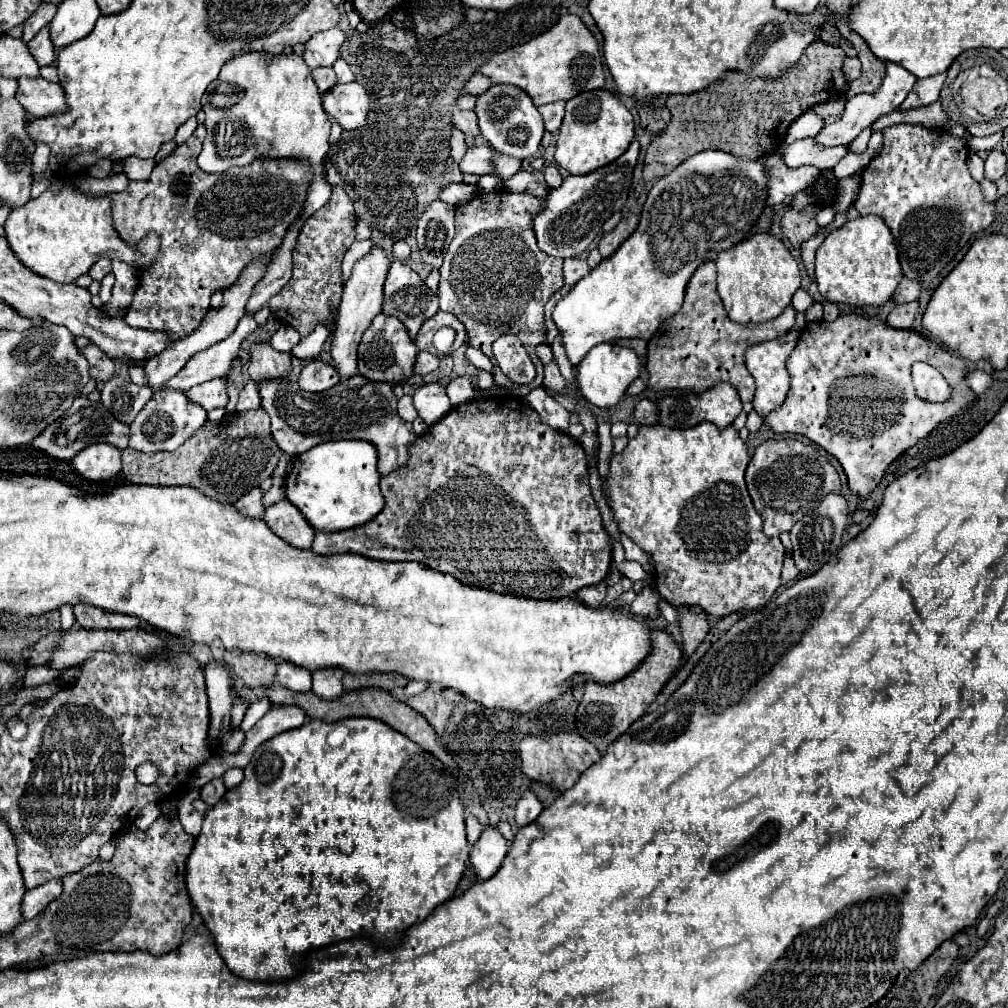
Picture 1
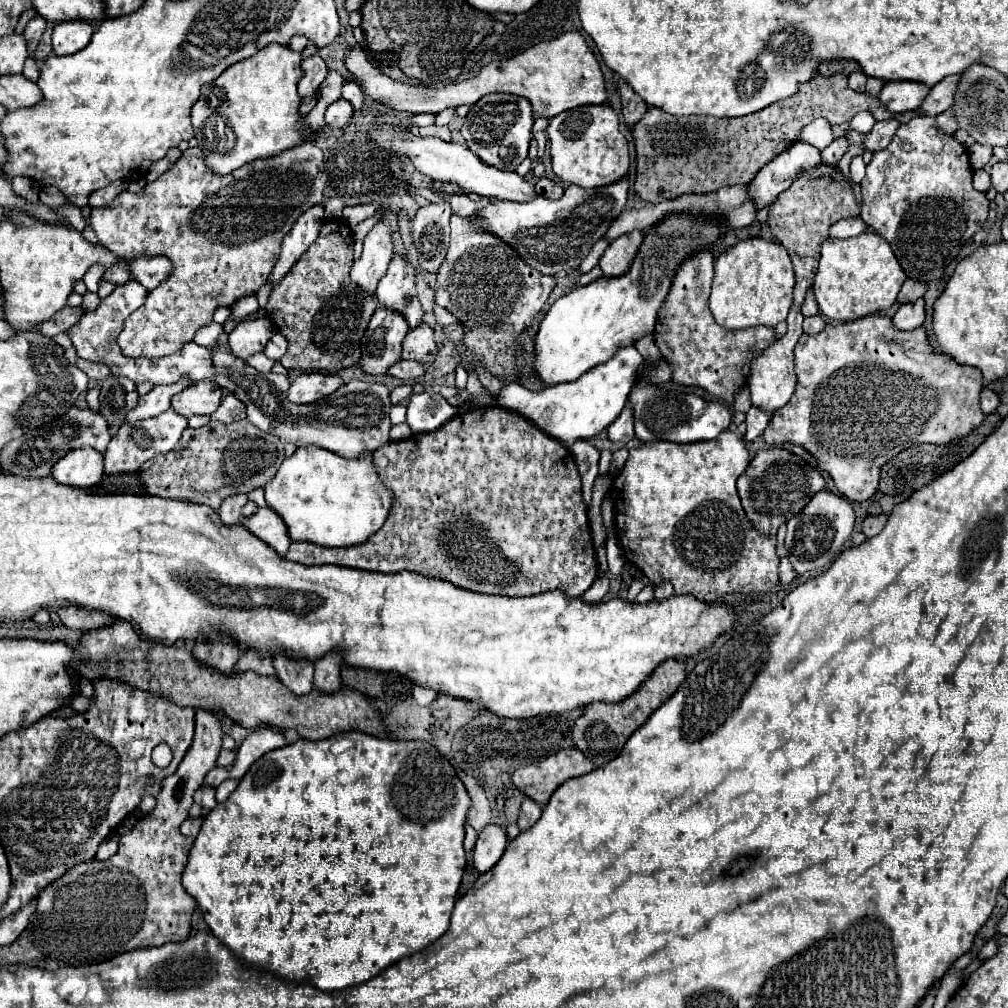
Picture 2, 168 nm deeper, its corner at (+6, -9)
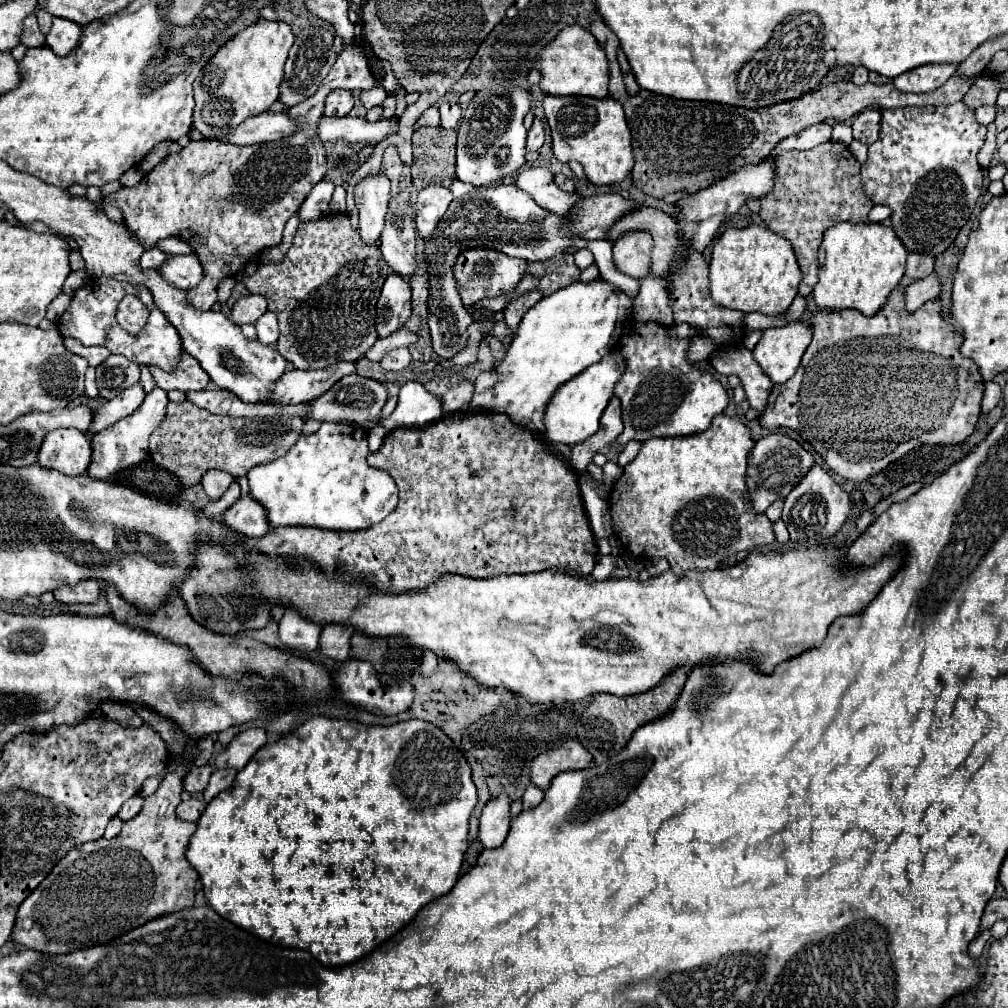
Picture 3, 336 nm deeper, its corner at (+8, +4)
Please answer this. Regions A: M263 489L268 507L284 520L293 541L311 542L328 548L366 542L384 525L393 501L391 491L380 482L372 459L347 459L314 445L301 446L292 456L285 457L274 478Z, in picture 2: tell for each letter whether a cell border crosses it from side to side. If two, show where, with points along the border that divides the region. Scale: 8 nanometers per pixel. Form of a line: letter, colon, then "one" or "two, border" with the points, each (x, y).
A: one

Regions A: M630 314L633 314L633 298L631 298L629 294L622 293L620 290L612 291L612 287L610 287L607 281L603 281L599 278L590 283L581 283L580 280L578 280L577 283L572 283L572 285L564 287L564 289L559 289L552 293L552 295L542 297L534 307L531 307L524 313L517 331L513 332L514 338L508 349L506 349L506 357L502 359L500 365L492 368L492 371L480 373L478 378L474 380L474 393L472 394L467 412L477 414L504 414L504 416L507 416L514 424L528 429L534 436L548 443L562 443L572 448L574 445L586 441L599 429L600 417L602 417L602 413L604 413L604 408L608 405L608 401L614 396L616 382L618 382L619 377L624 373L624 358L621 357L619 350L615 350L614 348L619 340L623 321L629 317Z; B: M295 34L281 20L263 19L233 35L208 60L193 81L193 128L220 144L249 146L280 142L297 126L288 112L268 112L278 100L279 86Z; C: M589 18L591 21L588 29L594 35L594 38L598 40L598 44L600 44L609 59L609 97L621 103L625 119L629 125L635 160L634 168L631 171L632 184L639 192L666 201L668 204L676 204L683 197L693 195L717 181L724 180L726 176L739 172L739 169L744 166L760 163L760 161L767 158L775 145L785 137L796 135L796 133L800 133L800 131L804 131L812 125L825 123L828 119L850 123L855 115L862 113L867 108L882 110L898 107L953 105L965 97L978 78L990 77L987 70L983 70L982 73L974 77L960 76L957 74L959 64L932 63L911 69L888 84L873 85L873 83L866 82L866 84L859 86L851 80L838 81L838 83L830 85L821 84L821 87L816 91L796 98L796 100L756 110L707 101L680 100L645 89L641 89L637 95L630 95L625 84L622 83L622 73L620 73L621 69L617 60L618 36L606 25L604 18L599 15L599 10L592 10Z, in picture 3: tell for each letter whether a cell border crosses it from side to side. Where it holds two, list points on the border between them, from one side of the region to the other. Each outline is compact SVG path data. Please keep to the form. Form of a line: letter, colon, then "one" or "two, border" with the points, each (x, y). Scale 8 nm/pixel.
A: two, border (614, 349), (564, 382), (553, 393), (543, 415), (545, 439)
B: two, border (267, 112), (264, 111), (248, 116), (223, 136), (218, 136), (214, 139)
C: two, border (956, 74), (950, 76), (942, 84), (928, 92), (902, 91), (892, 81)

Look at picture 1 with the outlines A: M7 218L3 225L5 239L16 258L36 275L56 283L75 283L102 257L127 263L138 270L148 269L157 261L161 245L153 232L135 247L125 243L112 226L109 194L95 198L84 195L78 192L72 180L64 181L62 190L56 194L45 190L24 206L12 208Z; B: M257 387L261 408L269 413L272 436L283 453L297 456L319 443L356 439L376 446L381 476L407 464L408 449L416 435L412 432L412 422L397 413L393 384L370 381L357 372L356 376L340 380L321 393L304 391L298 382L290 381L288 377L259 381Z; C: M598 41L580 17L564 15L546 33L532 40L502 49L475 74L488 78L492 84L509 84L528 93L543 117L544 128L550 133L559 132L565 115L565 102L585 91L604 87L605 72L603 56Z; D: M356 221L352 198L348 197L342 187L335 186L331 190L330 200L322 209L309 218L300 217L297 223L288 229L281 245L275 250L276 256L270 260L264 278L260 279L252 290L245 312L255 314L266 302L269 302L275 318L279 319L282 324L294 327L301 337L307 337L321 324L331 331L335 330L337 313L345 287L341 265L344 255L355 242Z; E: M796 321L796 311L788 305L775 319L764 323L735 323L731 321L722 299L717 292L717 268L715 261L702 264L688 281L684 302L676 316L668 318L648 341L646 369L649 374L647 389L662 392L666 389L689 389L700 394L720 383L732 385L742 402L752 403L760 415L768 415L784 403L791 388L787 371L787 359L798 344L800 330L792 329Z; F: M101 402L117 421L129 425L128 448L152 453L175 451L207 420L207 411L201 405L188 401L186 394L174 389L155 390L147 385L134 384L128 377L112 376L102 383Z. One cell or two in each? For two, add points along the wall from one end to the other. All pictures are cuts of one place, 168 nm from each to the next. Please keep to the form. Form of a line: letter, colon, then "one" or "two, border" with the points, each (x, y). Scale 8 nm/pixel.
A: one
B: one
C: two, border (565, 101), (561, 99), (555, 100), (538, 108)
D: two, border (307, 218), (301, 226), (292, 251), (291, 276), (269, 301)
E: two, border (791, 329), (770, 340), (757, 342), (745, 352), (745, 364), (754, 379), (751, 402)
F: two, border (154, 391), (152, 396), (135, 415), (129, 426)

